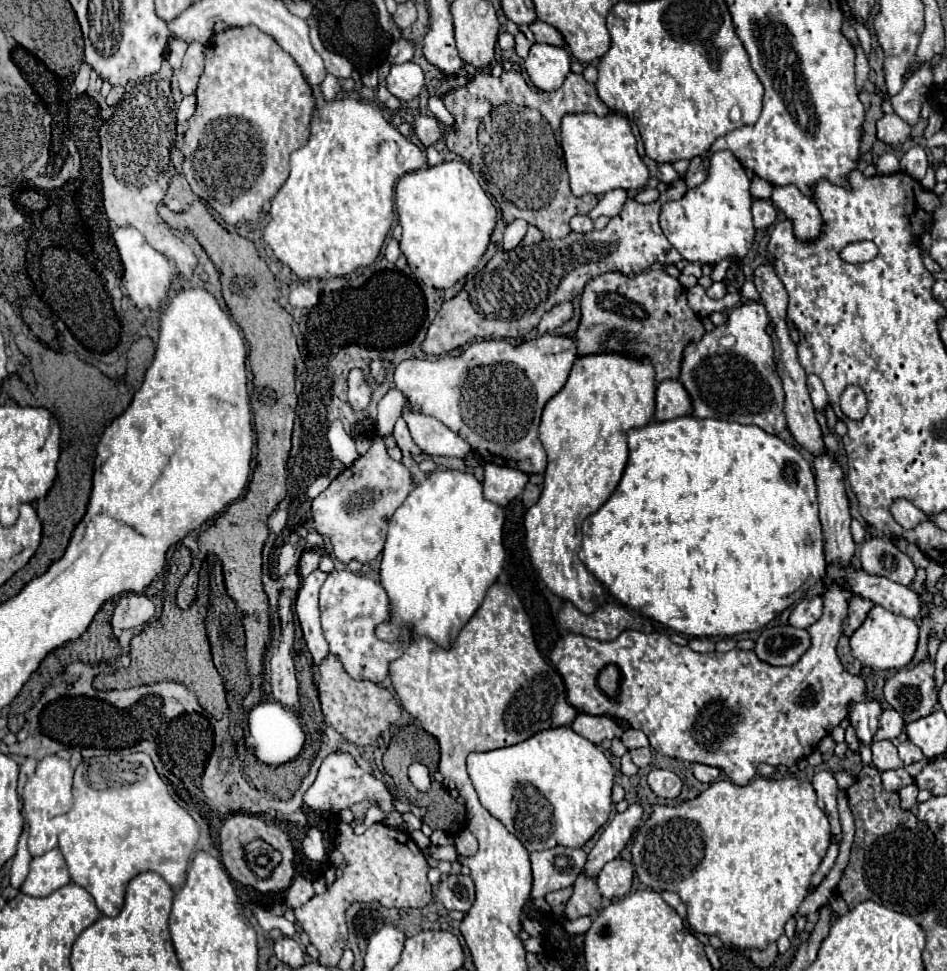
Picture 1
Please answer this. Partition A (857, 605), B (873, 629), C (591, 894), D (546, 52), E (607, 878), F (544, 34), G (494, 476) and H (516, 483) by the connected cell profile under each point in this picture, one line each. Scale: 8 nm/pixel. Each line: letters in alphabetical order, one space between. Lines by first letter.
A
B
C
D
E
F
G H

